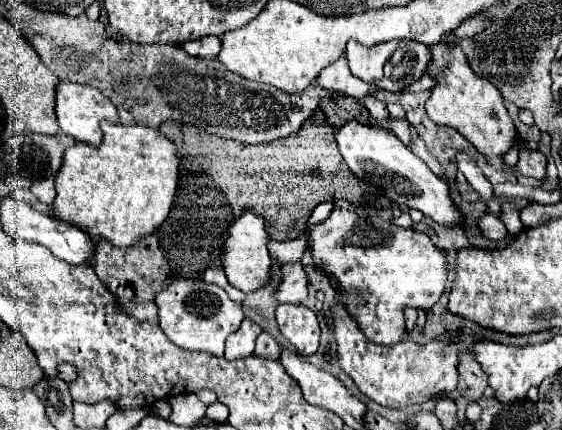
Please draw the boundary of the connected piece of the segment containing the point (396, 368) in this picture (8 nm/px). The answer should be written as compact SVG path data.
M336 295L336 305L332 307L332 313L336 315L334 335L338 343L340 367L354 379L356 387L366 397L370 397L378 405L398 409L414 403L426 403L444 391L454 391L454 385L458 383L458 351L454 343L432 341L420 347L418 343L412 343L404 337L392 349L386 349L384 345L366 341L364 333L358 329L356 321L346 313L340 301L340 295Z

